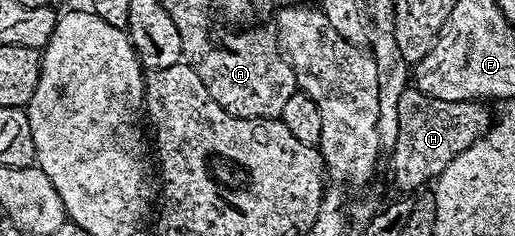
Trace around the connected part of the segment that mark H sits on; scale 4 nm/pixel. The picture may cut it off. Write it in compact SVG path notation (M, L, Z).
M414 86L405 87L402 98L398 98L398 138L390 149L392 176L404 191L401 193L412 194L431 185L462 150L486 135L494 123L486 105L479 100L443 100Z

